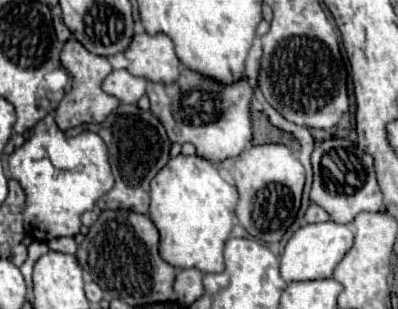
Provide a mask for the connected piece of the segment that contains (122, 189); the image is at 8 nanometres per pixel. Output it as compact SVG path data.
M119 104L117 110L113 110L113 114L109 114L109 118L105 118L105 122L81 124L73 130L79 130L79 132L91 130L91 132L99 134L109 148L109 154L111 154L109 162L113 168L115 184L113 184L113 190L109 190L109 194L105 194L99 200L99 206L103 210L127 208L127 210L133 210L139 214L147 214L149 182L167 164L169 150L171 150L171 142L167 138L165 128L161 126L161 122L149 110L141 110L137 104Z

